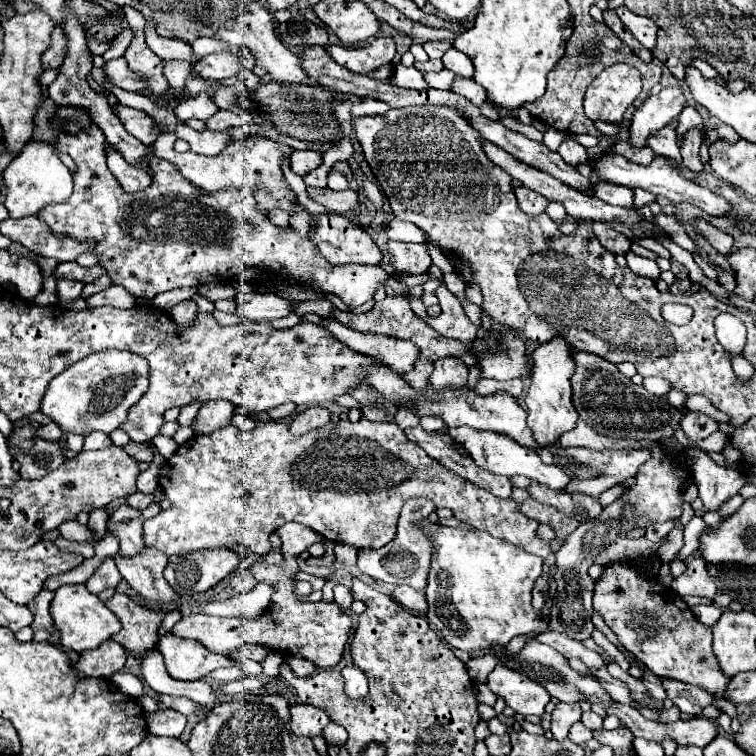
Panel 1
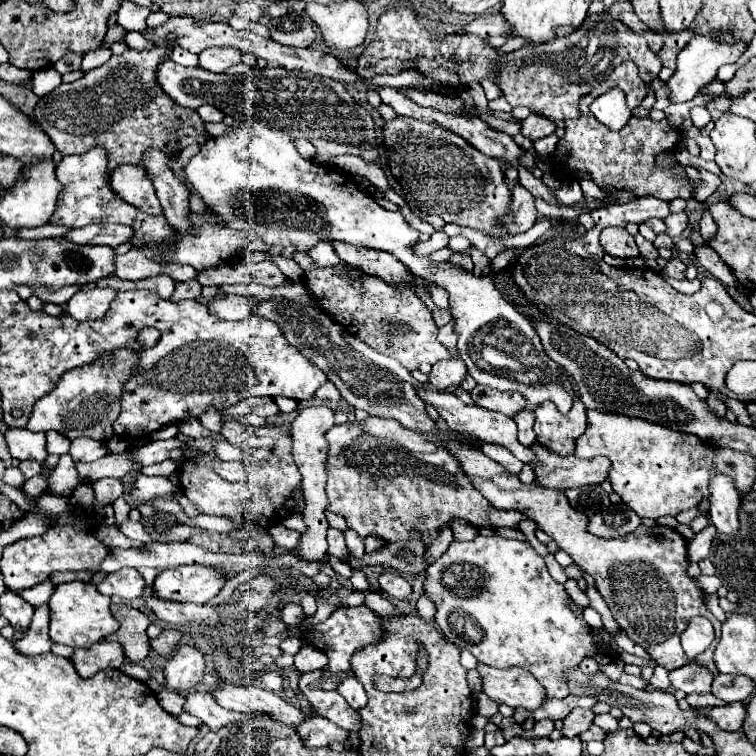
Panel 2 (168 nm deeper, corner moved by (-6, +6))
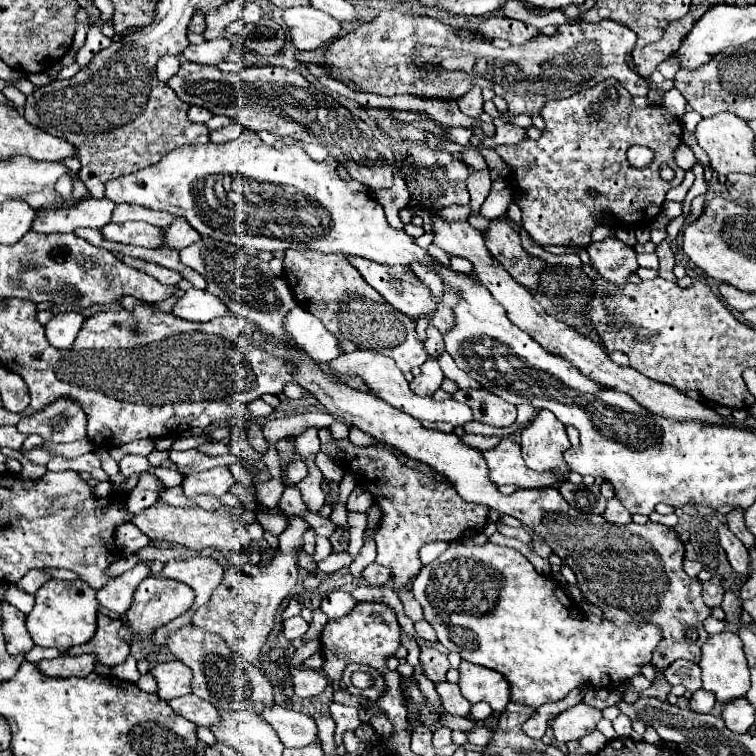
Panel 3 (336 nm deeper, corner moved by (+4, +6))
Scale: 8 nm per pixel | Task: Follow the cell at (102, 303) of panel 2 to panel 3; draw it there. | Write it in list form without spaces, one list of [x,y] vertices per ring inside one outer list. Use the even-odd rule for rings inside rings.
[[[62,312],[46,324],[46,338],[54,348],[70,348],[84,324],[84,316],[76,312]]]

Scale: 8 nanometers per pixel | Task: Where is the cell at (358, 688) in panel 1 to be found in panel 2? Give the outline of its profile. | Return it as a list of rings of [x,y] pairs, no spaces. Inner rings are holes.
[[[346,676],[346,678],[342,680],[342,684],[338,686],[338,692],[346,698],[346,702],[348,702],[354,710],[362,708],[362,706],[366,704],[366,700],[368,700],[366,690],[364,690],[364,686],[360,684],[360,680],[356,680],[356,676]]]

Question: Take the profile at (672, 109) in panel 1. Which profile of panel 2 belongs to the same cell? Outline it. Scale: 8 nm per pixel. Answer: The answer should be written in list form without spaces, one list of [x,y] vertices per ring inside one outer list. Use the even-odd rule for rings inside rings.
[[[694,36],[694,38],[686,44],[686,48],[678,54],[676,72],[674,72],[672,78],[666,82],[668,100],[670,100],[672,104],[692,100],[702,86],[710,84],[710,82],[716,78],[716,72],[718,72],[720,66],[724,66],[724,64],[734,64],[744,50],[746,50],[746,44],[740,42],[740,40],[724,42],[724,40],[706,38],[706,36]]]

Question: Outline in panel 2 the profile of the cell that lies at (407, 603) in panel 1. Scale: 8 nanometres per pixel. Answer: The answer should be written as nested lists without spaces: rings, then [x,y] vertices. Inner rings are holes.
[[[384,572],[384,574],[380,574],[378,582],[380,582],[380,588],[382,588],[386,594],[394,596],[394,598],[408,600],[408,596],[412,596],[412,586],[410,586],[410,582],[408,582],[406,578],[402,578],[400,574],[396,574],[396,572]]]

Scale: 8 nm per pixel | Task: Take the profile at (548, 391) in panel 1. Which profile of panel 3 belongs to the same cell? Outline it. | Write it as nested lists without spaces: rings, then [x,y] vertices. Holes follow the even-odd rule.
[[[538,414],[530,426],[522,430],[522,458],[536,472],[554,472],[558,480],[570,474],[564,452],[570,448],[564,424],[554,414]]]

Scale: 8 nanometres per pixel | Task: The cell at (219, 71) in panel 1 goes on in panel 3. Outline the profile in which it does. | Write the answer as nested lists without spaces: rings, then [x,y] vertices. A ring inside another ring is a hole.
[[[216,38],[216,40],[206,40],[202,44],[190,44],[182,52],[182,58],[196,64],[216,66],[226,60],[228,52],[230,52],[230,42],[226,38]]]

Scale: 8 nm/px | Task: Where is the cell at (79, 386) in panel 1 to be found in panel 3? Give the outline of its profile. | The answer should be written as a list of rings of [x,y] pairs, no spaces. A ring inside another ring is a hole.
[[[56,400],[42,412],[26,416],[16,426],[22,434],[38,434],[52,442],[76,442],[86,438],[86,414],[72,400]]]

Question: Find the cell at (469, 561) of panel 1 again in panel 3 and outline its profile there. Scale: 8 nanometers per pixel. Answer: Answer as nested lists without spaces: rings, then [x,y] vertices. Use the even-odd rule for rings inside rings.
[[[492,542],[484,544],[484,546],[464,546],[464,544],[452,544],[442,556],[438,556],[434,562],[430,562],[428,566],[422,566],[418,576],[414,578],[412,582],[412,592],[414,596],[418,598],[418,602],[422,604],[424,608],[424,618],[432,624],[432,628],[438,632],[438,642],[448,648],[450,652],[458,652],[462,656],[462,660],[466,662],[472,662],[472,664],[478,664],[478,666],[486,666],[490,670],[496,670],[500,672],[508,684],[510,684],[510,700],[516,702],[516,704],[524,704],[524,706],[530,706],[534,710],[538,710],[542,704],[548,704],[548,702],[558,702],[562,698],[568,696],[570,690],[578,688],[580,684],[588,684],[588,686],[594,686],[594,688],[612,688],[612,686],[620,686],[624,684],[626,680],[634,678],[636,674],[642,672],[642,666],[650,664],[652,660],[652,652],[656,650],[658,642],[662,640],[662,632],[658,628],[658,624],[654,622],[628,622],[624,626],[614,626],[610,620],[604,620],[600,624],[594,624],[586,618],[586,614],[582,612],[580,614],[580,608],[576,606],[574,600],[570,600],[566,596],[566,592],[560,588],[558,582],[554,582],[552,578],[548,576],[542,576],[534,570],[534,566],[530,564],[530,560],[526,556],[522,556],[518,550],[512,550],[512,548],[504,548],[504,546],[496,546]]]

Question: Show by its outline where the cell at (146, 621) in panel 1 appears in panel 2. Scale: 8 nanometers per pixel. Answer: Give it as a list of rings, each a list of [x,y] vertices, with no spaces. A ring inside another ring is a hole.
[[[112,604],[110,608],[114,618],[120,622],[120,630],[108,636],[108,640],[116,640],[124,646],[126,660],[142,662],[150,652],[150,638],[146,634],[146,628],[150,626],[150,618],[132,606]]]

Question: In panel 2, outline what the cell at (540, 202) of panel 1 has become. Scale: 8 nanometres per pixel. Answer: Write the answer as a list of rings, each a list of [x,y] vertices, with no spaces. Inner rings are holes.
[[[516,184],[512,188],[512,206],[508,216],[502,220],[502,226],[508,230],[508,234],[518,234],[530,230],[536,218],[538,210],[534,206],[534,196],[522,184]]]

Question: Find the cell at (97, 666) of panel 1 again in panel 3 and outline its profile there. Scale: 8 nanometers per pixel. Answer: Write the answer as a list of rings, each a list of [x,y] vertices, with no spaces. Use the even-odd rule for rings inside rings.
[[[84,654],[84,656],[58,656],[54,660],[42,660],[36,664],[36,668],[50,676],[50,678],[84,678],[94,670],[94,656]]]

